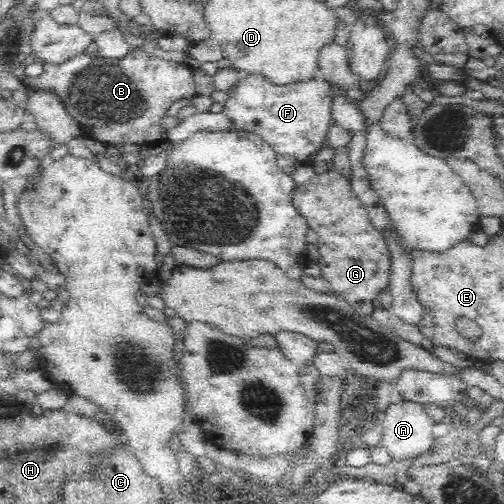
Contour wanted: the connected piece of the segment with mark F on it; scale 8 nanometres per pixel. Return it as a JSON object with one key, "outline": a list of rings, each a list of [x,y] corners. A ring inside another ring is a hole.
{"outline":[[[248,75],[240,78],[228,94],[223,113],[230,118],[235,128],[260,135],[274,149],[278,167],[290,175],[310,163],[312,154],[323,146],[333,122],[336,95],[332,91],[332,84],[324,78],[276,85],[265,76]]]}

